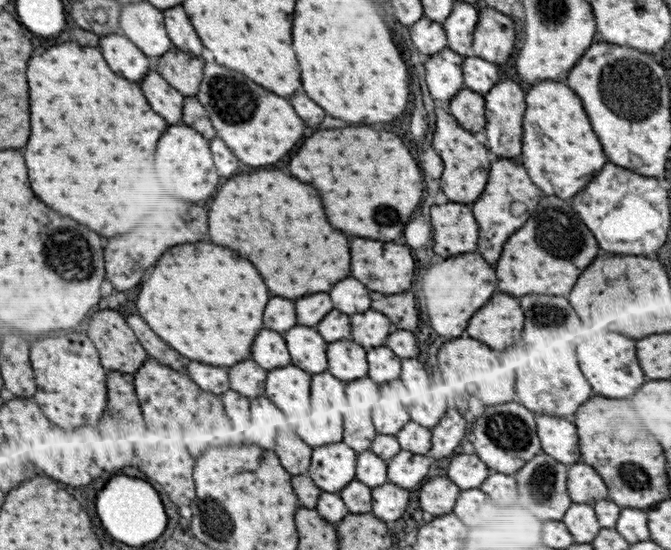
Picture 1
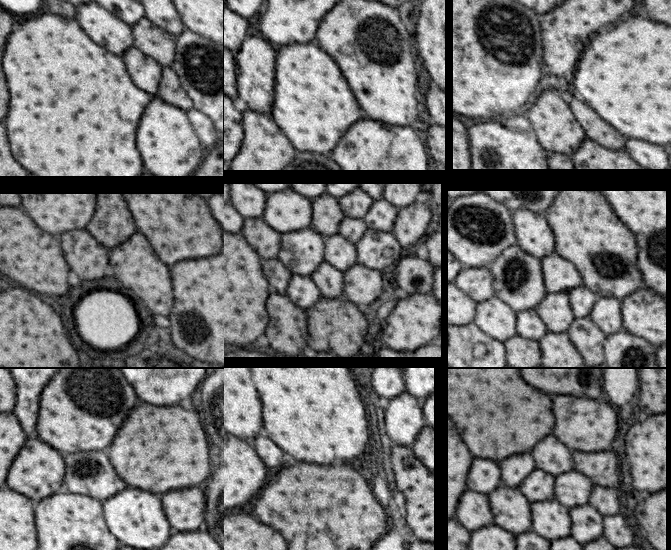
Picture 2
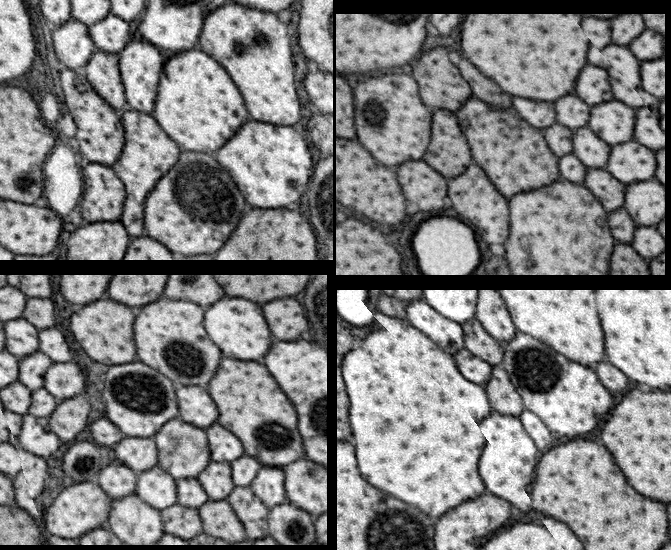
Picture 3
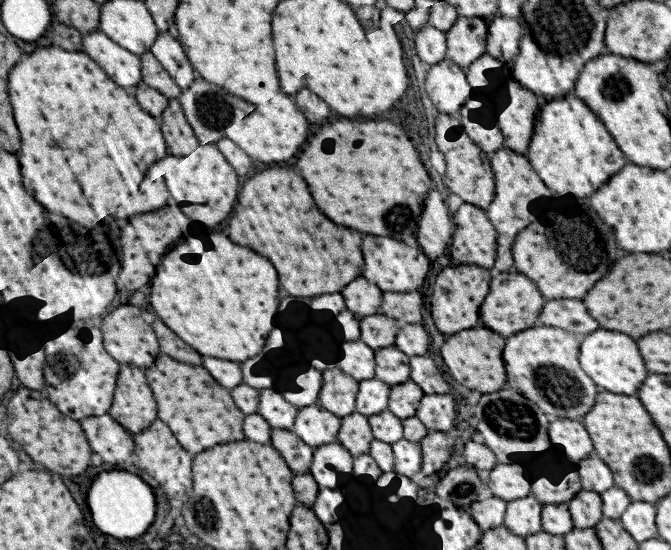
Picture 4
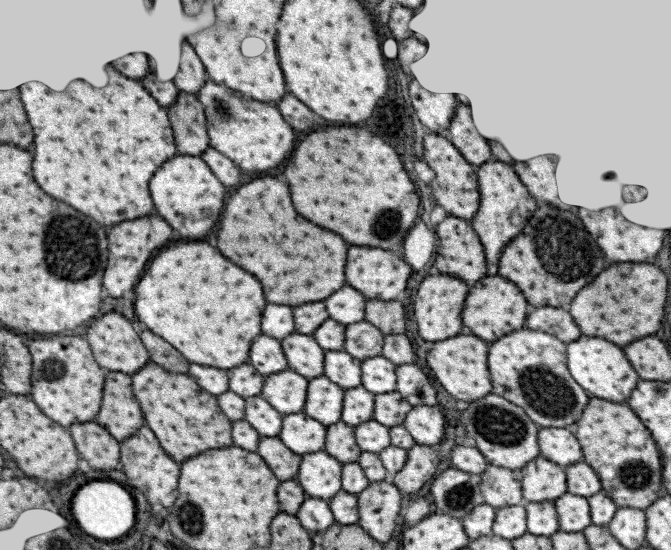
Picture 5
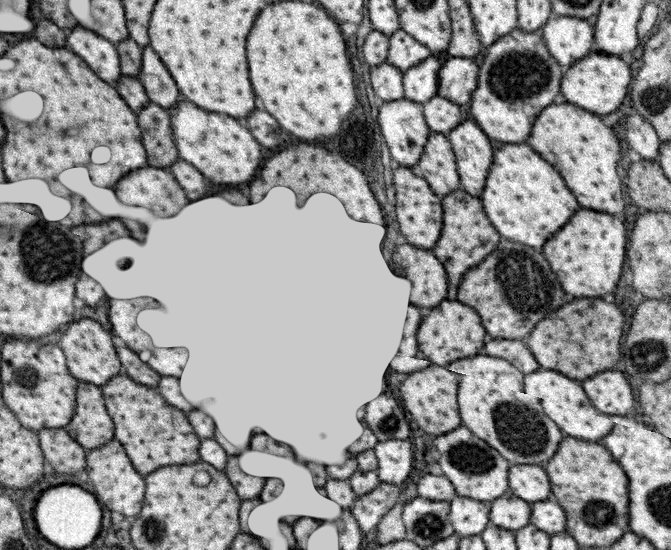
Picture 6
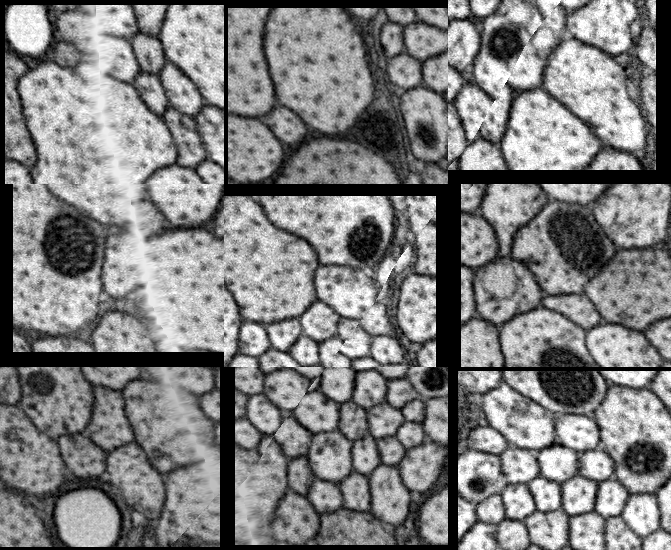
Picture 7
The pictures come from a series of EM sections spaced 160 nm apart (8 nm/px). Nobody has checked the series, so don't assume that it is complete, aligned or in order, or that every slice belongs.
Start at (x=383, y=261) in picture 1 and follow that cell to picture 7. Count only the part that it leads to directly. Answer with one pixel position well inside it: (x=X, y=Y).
(x=351, y=294)

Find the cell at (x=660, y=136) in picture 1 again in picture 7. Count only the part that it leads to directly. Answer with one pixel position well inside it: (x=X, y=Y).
(x=593, y=87)

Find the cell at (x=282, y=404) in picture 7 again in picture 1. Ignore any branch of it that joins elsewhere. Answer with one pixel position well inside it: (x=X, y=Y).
(x=288, y=388)

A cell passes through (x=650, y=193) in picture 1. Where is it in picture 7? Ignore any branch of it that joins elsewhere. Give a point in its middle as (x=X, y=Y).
(x=635, y=212)

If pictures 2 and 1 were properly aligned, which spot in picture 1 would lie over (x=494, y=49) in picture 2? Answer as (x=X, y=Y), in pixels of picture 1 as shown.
(x=55, y=267)

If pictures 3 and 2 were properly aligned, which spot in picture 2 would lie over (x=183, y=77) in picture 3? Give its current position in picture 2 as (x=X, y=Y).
(x=297, y=78)

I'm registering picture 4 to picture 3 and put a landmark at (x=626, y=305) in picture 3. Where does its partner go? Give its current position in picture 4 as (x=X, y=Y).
(x=307, y=46)

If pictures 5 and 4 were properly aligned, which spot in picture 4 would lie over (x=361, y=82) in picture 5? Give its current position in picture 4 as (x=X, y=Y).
(x=373, y=75)

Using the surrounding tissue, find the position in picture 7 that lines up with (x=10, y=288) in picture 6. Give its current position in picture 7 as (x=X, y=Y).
(x=38, y=285)

